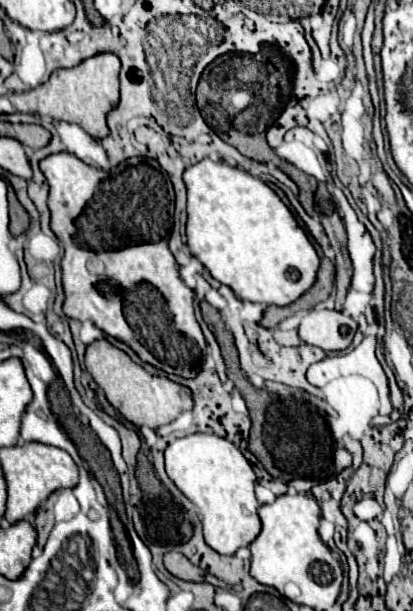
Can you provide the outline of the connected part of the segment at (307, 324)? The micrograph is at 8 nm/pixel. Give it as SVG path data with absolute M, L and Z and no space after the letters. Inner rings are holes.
M308 310L298 330L300 338L306 344L318 346L326 352L344 350L346 346L350 346L354 332L356 332L356 324L352 322L352 318L336 310ZM342 326L348 328L346 334L340 332Z

